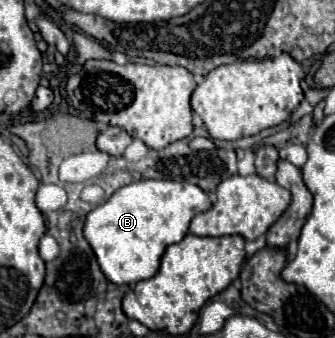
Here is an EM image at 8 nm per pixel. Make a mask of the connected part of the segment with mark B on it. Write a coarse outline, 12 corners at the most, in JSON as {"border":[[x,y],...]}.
{"border":[[140,180],[86,216],[110,282],[158,272],[210,208],[194,184]]}

